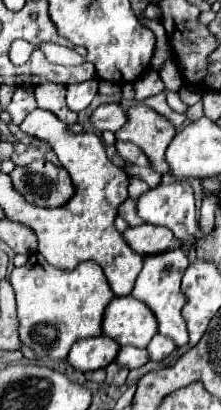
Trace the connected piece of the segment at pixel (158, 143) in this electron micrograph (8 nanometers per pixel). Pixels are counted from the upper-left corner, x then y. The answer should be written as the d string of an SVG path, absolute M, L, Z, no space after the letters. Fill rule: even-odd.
M143 104L129 108L127 116L129 120L125 128L121 128L121 132L115 134L117 140L129 140L137 144L149 156L151 168L159 174L167 174L169 166L165 160L165 150L177 134L175 126L167 118Z

